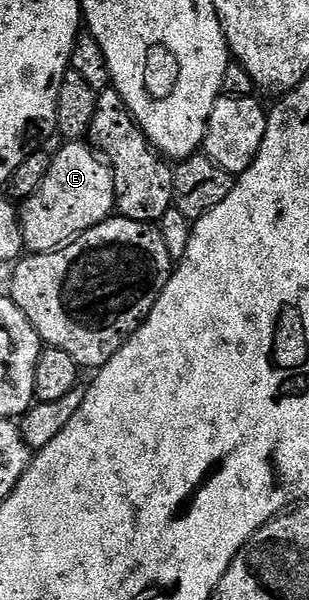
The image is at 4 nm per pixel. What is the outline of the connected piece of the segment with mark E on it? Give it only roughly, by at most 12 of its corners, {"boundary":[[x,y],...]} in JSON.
{"boundary":[[88,143],[52,153],[19,208],[30,253],[114,215],[113,169]]}

